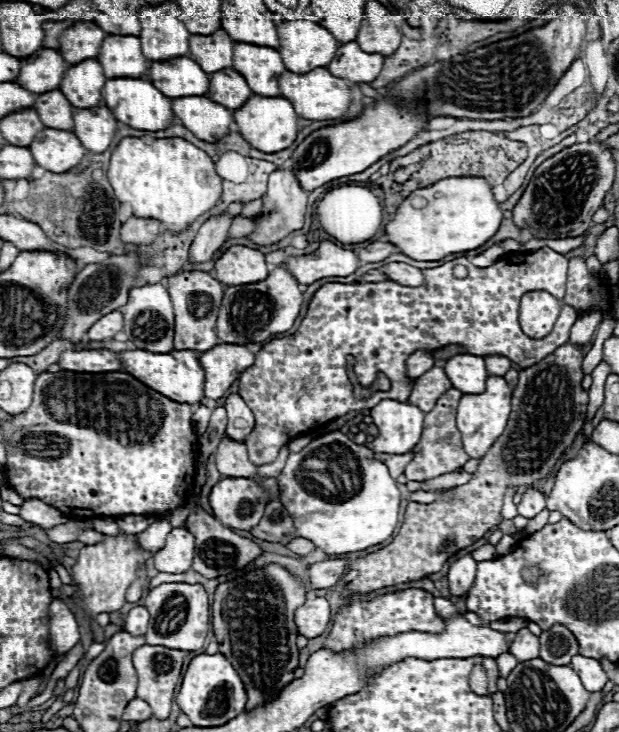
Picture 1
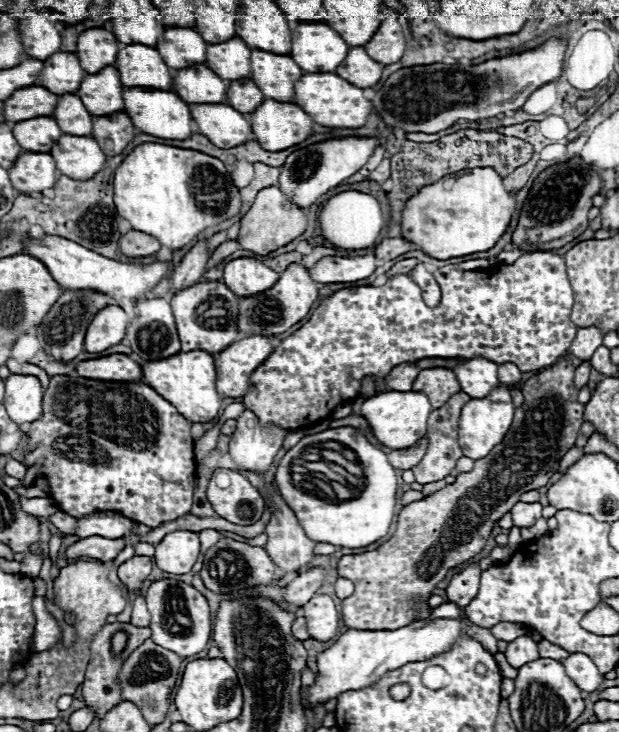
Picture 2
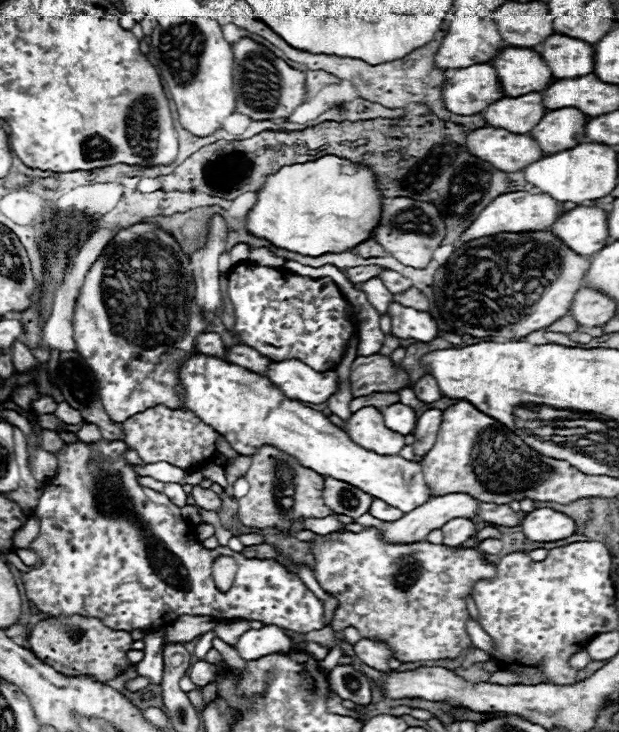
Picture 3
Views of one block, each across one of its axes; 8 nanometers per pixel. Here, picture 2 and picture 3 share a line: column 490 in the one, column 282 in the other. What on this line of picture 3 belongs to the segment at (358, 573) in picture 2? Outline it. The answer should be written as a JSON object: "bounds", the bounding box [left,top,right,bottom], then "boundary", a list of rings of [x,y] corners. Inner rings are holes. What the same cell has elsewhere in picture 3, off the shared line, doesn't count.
{"bounds":[238,446,332,534],"boundary":[[[262,446],[252,456],[252,466],[244,474],[250,484],[250,492],[238,500],[238,520],[248,528],[276,528],[280,532],[296,534],[302,530],[300,522],[304,518],[324,518],[332,510],[324,504],[322,486],[324,476],[318,476],[314,470],[302,466],[294,456],[274,448]]]}

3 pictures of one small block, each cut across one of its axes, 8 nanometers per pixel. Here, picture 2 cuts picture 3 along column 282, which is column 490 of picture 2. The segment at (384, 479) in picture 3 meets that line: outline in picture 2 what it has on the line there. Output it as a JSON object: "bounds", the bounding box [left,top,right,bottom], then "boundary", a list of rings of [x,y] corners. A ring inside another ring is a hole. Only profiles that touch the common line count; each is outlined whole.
{"bounds":[460,386,514,460],"boundary":[[[500,386],[496,388],[490,396],[480,398],[480,400],[470,400],[464,408],[462,408],[462,416],[460,416],[460,446],[464,450],[464,456],[472,458],[472,460],[480,460],[484,456],[490,454],[490,450],[500,444],[512,424],[514,418],[514,404],[510,398],[508,388]]]}

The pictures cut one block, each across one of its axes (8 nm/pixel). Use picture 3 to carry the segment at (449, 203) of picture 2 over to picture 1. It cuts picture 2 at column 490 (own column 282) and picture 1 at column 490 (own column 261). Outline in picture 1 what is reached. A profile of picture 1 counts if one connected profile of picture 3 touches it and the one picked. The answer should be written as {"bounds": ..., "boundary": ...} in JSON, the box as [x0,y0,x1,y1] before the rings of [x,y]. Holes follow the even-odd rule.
{"bounds":[386,178,502,262],"boundary":[[[448,178],[414,190],[386,224],[386,236],[402,254],[414,260],[434,262],[448,254],[468,252],[482,246],[498,232],[500,220],[502,210],[494,202],[492,188],[484,178]]]}

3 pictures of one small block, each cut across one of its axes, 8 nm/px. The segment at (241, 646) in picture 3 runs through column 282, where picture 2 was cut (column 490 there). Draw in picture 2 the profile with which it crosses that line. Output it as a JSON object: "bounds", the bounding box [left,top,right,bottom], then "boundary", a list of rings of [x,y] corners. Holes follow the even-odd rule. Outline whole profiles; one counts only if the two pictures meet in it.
{"bounds":[306,602,496,708],"boundary":[[[452,602],[440,604],[430,612],[426,620],[418,620],[414,624],[408,624],[404,628],[388,630],[388,632],[352,632],[346,630],[326,652],[318,656],[318,678],[314,686],[308,688],[306,696],[310,700],[310,708],[328,702],[330,698],[340,696],[342,692],[348,690],[358,690],[374,684],[382,674],[388,670],[396,670],[408,662],[418,662],[418,660],[428,660],[436,654],[446,652],[454,640],[460,634],[468,634],[470,638],[476,638],[488,652],[496,654],[496,638],[488,628],[474,626],[472,622],[466,620],[466,616],[460,612],[460,608]]]}

